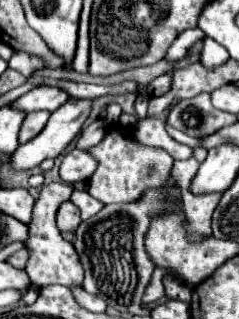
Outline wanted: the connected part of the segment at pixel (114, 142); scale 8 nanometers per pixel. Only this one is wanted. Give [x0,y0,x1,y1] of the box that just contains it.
[86,123,172,205]

